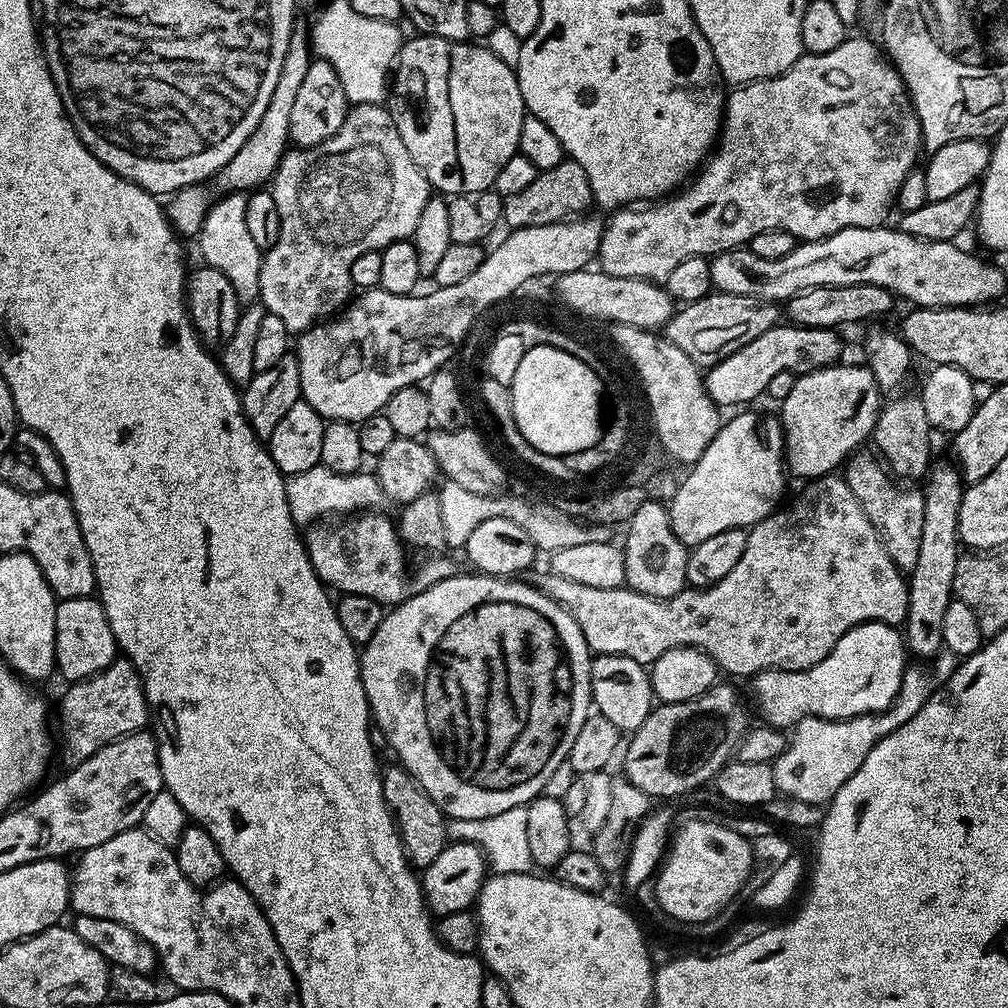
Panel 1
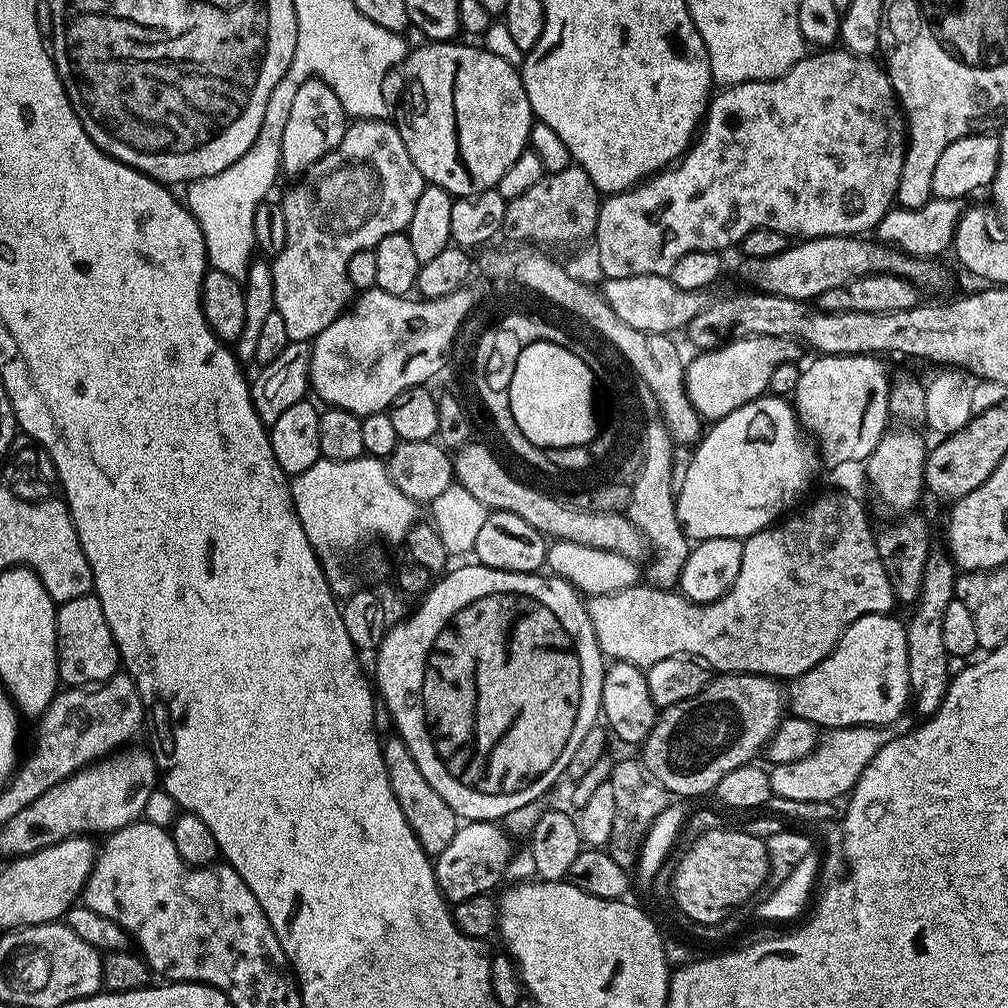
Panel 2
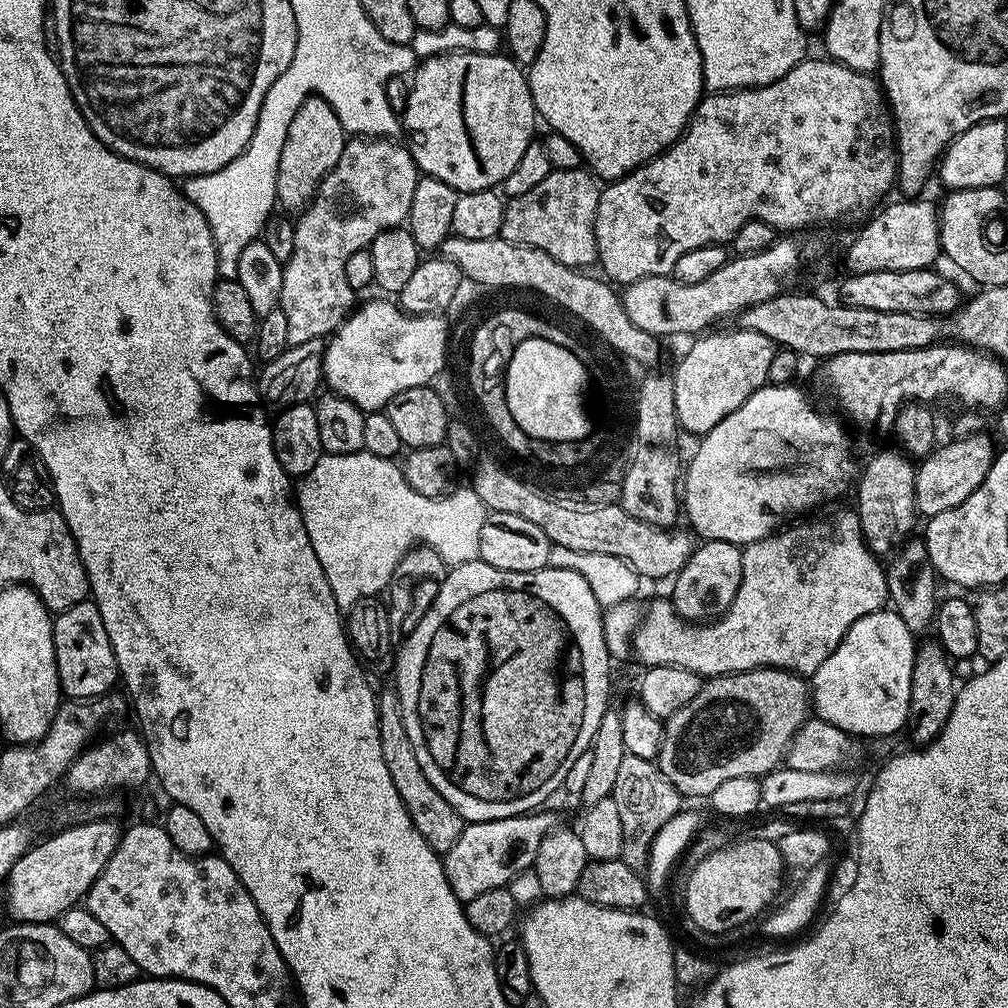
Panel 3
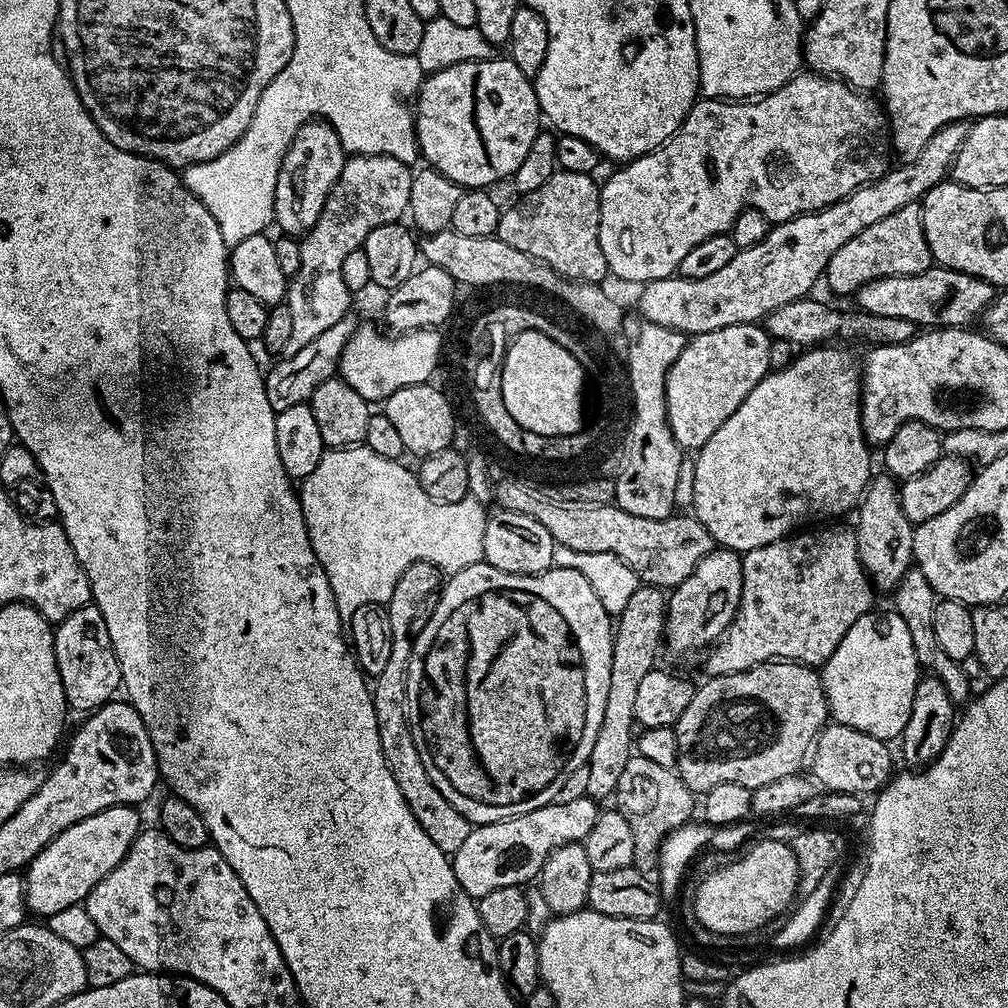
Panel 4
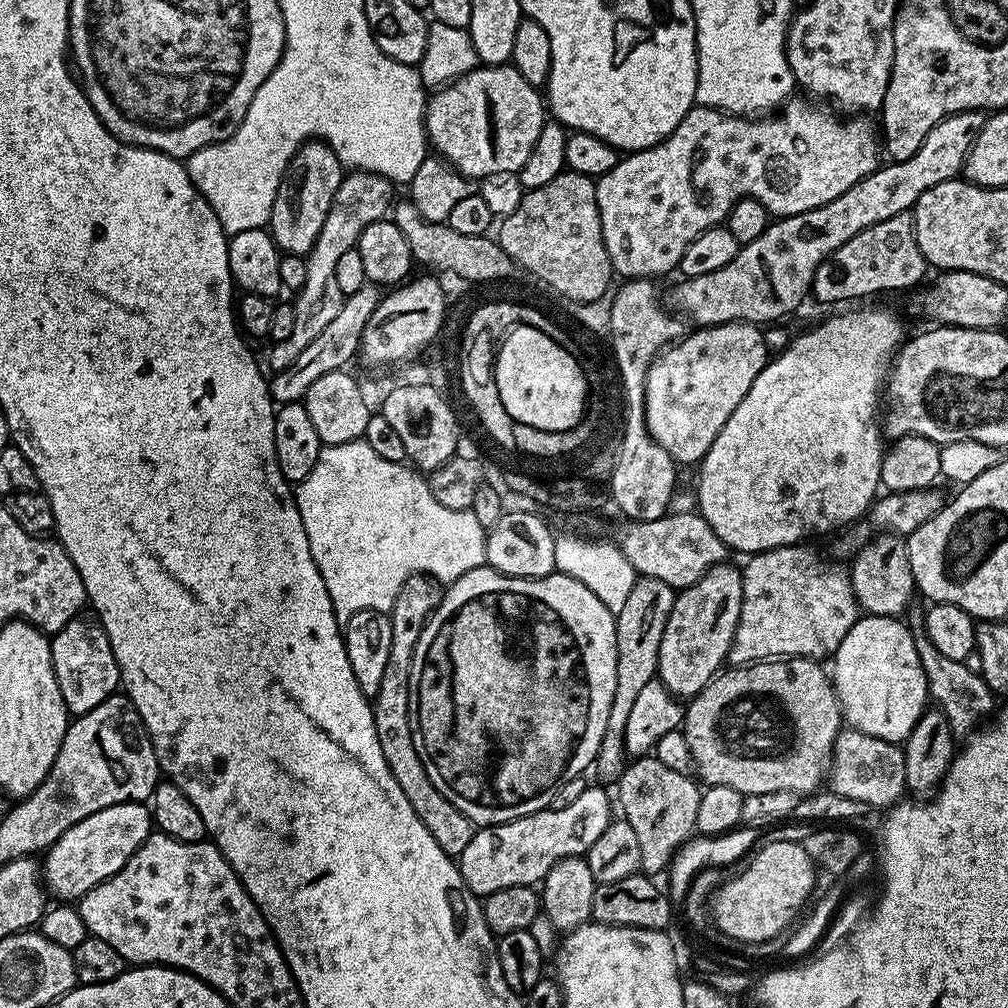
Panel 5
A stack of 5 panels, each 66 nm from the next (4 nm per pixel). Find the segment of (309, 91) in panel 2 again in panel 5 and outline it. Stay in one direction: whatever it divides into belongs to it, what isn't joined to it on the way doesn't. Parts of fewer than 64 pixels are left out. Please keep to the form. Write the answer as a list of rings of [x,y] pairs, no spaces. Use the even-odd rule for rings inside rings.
[[[309,140],[296,151],[284,171],[272,207],[270,231],[281,253],[307,257],[316,244],[322,224],[326,222],[326,216],[334,202],[334,194],[338,194],[338,186],[345,175],[344,165],[334,154],[332,147],[323,140]]]

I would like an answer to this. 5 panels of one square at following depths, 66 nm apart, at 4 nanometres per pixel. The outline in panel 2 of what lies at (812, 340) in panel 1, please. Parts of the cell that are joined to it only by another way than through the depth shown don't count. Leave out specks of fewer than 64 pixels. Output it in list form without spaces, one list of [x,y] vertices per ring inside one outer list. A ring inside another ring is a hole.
[[[747,336],[741,340],[729,340],[721,348],[701,351],[692,361],[690,359],[687,361],[684,373],[684,385],[694,410],[705,421],[715,422],[726,414],[746,406],[751,400],[756,400],[768,392],[770,373],[777,366],[782,366],[782,362],[787,360],[799,361],[801,359],[800,351],[802,351],[801,345],[790,336]]]

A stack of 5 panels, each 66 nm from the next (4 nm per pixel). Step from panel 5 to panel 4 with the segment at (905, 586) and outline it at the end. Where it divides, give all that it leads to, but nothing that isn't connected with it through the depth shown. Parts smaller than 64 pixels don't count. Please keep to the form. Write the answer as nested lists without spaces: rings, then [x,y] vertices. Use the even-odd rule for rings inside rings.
[[[887,474],[877,475],[864,492],[858,505],[859,512],[860,517],[857,518],[856,524],[854,523],[858,558],[872,582],[873,589],[877,593],[891,594],[896,591],[908,569],[913,567],[912,551],[916,533],[910,518],[906,518],[902,510],[897,481]]]

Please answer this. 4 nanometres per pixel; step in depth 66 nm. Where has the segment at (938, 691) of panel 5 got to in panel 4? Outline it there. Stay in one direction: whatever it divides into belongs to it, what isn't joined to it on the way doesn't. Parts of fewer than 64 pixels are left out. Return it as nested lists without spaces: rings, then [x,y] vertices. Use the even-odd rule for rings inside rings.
[[[911,567],[908,573],[902,578],[902,582],[891,593],[891,607],[906,622],[906,630],[910,630],[910,642],[914,646],[914,654],[918,658],[921,669],[927,675],[936,676],[942,686],[946,686],[946,694],[958,706],[963,705],[969,699],[968,676],[964,673],[965,665],[959,660],[950,658],[950,654],[942,654],[942,646],[938,646],[938,637],[934,634],[934,610],[938,603],[936,592],[926,582],[926,574],[918,567]]]

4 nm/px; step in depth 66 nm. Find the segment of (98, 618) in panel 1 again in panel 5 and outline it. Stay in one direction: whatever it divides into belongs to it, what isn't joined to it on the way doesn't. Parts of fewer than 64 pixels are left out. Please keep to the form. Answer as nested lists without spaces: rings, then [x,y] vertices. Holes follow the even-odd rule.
[[[81,614],[66,622],[66,626],[51,637],[50,643],[58,690],[62,690],[62,698],[73,717],[94,710],[94,706],[106,702],[106,698],[121,687],[120,668],[116,664],[110,638],[106,638],[106,630],[95,615]]]

